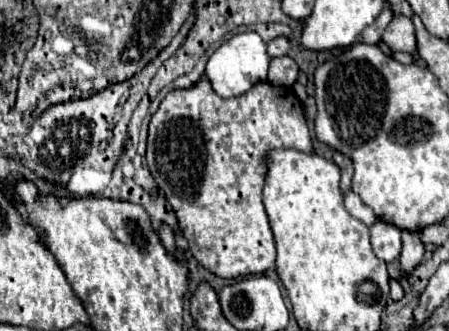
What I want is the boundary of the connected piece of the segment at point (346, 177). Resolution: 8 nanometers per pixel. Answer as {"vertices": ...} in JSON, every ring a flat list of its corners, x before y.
{"vertices":[[335,153,335,155,333,155,333,159,335,159,335,163,337,163,337,165,339,165,339,169,341,169,341,191,343,191,343,193,347,193,347,191,351,189,353,163,351,163,351,159,349,159,349,157,345,157,345,155,341,155,341,153]]}

